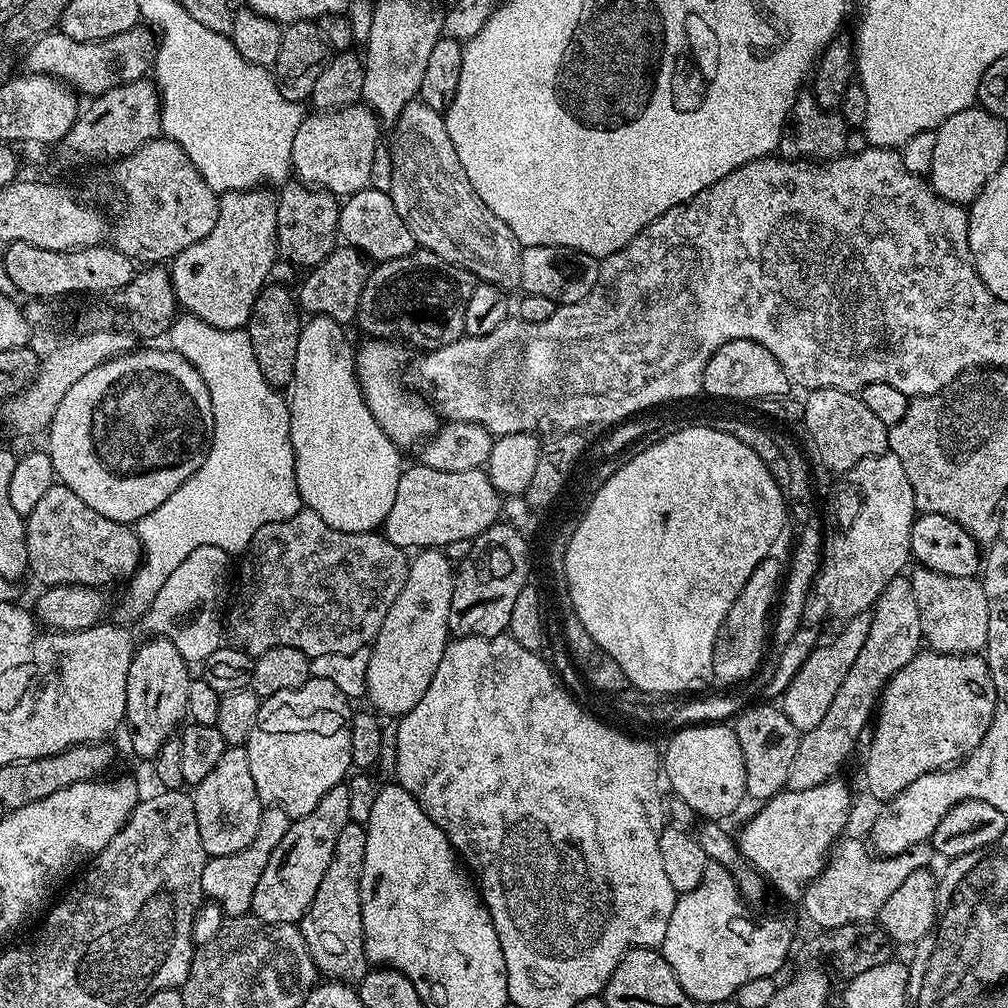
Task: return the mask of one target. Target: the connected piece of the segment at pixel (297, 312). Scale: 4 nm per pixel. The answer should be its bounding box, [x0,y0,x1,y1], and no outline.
[246,282,302,390]

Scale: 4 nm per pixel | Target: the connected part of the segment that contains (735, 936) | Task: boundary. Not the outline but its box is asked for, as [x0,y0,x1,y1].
[658,863,792,1006]

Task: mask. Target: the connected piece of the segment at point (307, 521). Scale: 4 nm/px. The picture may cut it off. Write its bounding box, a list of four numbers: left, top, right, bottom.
[226,507,409,658]

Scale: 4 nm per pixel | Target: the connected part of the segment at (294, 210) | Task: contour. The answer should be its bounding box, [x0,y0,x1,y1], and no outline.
[276,182,341,270]

